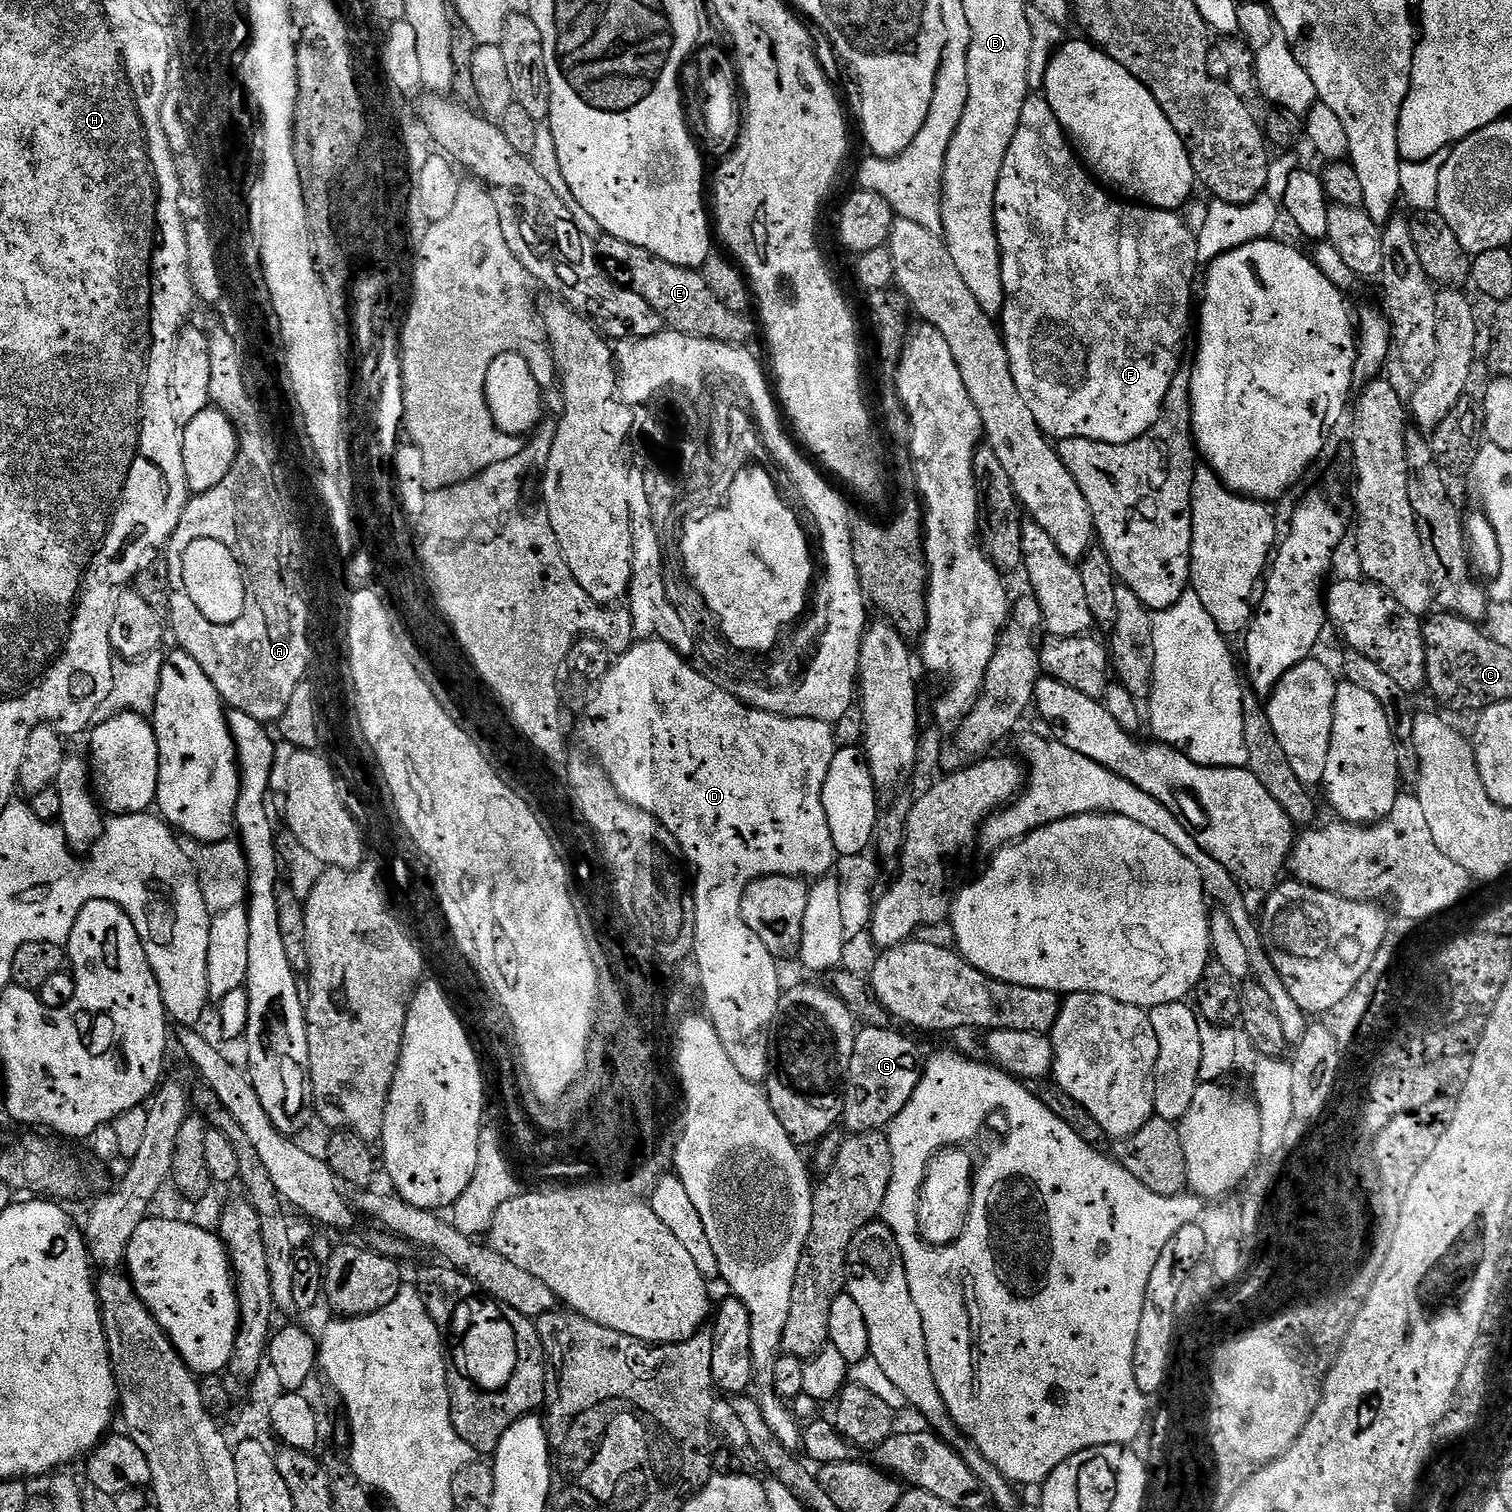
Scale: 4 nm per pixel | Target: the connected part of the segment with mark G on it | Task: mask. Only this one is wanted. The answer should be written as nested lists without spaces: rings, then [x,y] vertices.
[[[861,1027],[856,1033],[856,1041],[854,1042],[854,1054],[850,1058],[850,1066],[848,1067],[848,1079],[844,1082],[844,1114],[842,1117],[843,1127],[848,1127],[849,1133],[857,1132],[878,1132],[887,1129],[902,1110],[902,1106],[906,1106],[906,1102],[910,1102],[910,1094],[914,1094],[914,1090],[920,1081],[922,1071],[922,1056],[920,1060],[920,1052],[916,1049],[916,1044],[908,1036],[903,1036],[900,1032],[895,1032],[895,1027],[886,1028],[870,1028]]]

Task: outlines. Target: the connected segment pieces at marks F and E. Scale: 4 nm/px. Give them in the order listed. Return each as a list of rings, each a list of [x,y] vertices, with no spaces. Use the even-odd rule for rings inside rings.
[[[1040,94],[1029,95],[1022,106],[1022,118],[1018,122],[1014,142],[1010,142],[1010,150],[1006,150],[1006,162],[1002,162],[1002,174],[998,174],[998,190],[994,194],[994,218],[1000,243],[1004,287],[1002,335],[1018,394],[1022,394],[1026,406],[1030,406],[1034,422],[1038,422],[1045,436],[1056,442],[1066,438],[1090,438],[1107,444],[1125,444],[1146,434],[1160,416],[1166,402],[1166,390],[1170,390],[1174,374],[1181,371],[1180,351],[1188,336],[1188,323],[1191,320],[1193,323],[1194,320],[1192,283],[1196,280],[1196,268],[1198,269],[1195,232],[1188,229],[1188,225],[1175,211],[1149,208],[1140,202],[1125,202],[1123,199],[1113,198],[1099,186],[1101,187],[1078,159],[1073,145],[1064,134],[1064,128],[1058,118],[1054,118],[1054,110],[1050,110],[1048,101]]]
[[[601,235],[595,241],[594,251],[604,269],[613,280],[622,288],[629,288],[634,294],[646,298],[648,305],[661,317],[663,323],[671,331],[684,332],[687,336],[697,336],[698,338],[710,338],[711,340],[721,340],[727,344],[740,344],[748,336],[748,324],[745,317],[739,312],[732,312],[718,298],[714,298],[714,290],[706,282],[703,271],[695,268],[683,268],[674,266],[662,258],[652,256],[650,250],[642,250],[642,246],[634,246],[630,242],[622,242],[622,238]]]

